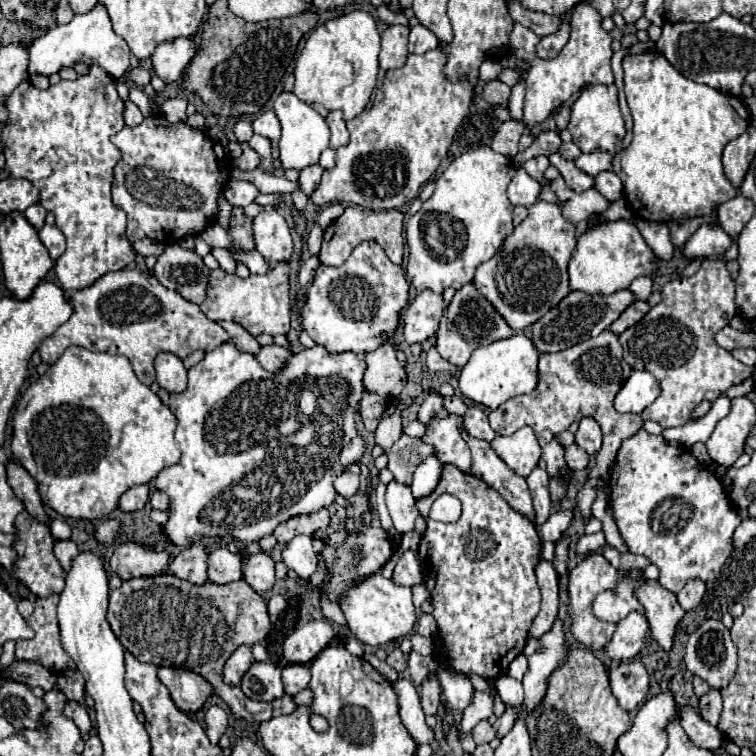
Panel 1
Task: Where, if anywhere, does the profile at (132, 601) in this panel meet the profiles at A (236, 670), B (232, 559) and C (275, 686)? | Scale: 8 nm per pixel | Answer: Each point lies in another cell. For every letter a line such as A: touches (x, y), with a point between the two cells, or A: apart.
A: touches (222, 677)
B: touches (224, 583)
C: touches (258, 699)

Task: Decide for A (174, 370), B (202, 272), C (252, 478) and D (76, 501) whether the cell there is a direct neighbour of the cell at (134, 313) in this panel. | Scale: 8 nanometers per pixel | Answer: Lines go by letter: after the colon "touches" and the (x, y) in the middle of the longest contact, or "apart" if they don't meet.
A: touches (165, 352)
B: touches (173, 290)
C: touches (217, 345)
D: touches (106, 353)

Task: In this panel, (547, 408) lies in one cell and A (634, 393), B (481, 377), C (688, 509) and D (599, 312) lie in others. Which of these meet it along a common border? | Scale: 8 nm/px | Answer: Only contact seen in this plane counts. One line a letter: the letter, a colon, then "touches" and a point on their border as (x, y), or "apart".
A: touches (616, 395)
B: touches (521, 394)
C: touches (618, 450)
D: touches (575, 343)

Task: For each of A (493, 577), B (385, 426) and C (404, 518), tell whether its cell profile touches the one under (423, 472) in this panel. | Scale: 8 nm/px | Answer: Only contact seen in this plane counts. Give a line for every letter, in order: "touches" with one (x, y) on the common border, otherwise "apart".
A: touches (435, 487)
B: apart
C: touches (412, 492)

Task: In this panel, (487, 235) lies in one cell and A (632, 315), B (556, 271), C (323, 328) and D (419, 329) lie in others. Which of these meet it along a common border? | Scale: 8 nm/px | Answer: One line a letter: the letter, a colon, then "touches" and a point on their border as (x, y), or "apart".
A: apart
B: touches (493, 255)
C: touches (407, 279)
D: touches (430, 289)

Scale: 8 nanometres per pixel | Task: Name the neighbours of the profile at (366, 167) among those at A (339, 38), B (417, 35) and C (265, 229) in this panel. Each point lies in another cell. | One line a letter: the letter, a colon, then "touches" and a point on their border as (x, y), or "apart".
A: touches (366, 107)
B: touches (425, 51)
C: apart

